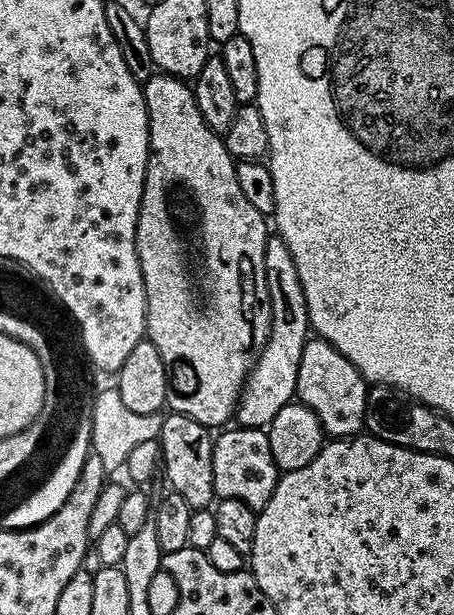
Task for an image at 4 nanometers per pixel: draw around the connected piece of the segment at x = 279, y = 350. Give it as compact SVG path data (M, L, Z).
M277 233L271 234L266 240L264 273L272 309L270 332L266 338L266 344L257 352L254 367L246 376L246 382L242 384L240 399L243 403L242 408L236 411L236 419L238 415L237 422L243 427L265 428L272 421L272 417L276 417L276 413L280 413L280 409L284 409L284 405L295 398L294 386L296 385L296 373L300 369L300 353L304 353L304 345L312 335L308 317L308 301L304 297L304 285L300 285L300 273L296 273L296 261L292 257L288 245Z

